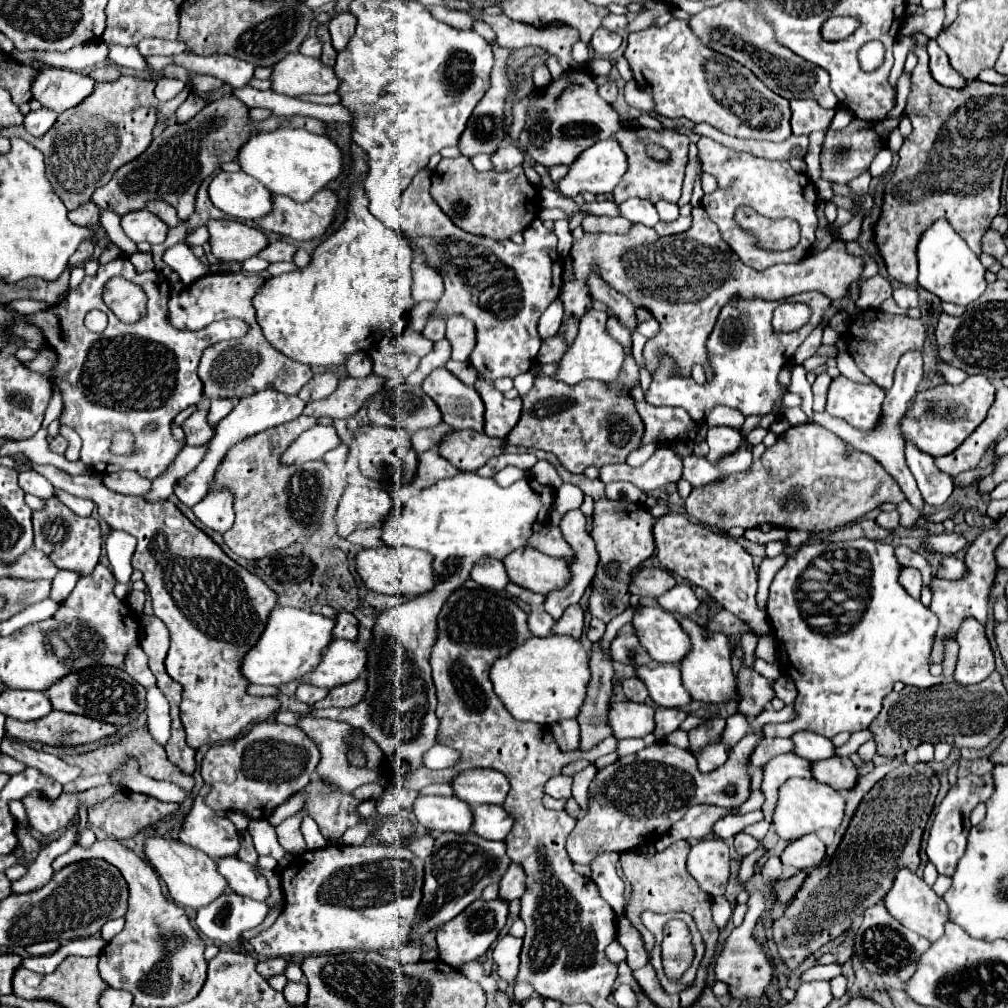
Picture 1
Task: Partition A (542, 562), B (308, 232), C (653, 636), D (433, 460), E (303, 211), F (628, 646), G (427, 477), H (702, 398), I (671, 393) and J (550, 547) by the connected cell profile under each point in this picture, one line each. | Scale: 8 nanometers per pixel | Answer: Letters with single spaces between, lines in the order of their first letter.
A
B E
C
D G
F
H I
J

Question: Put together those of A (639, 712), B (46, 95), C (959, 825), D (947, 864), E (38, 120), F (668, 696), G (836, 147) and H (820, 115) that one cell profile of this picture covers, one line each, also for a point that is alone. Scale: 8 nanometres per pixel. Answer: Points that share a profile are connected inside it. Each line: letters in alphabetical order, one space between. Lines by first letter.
A
B
C D
E
F
G
H

